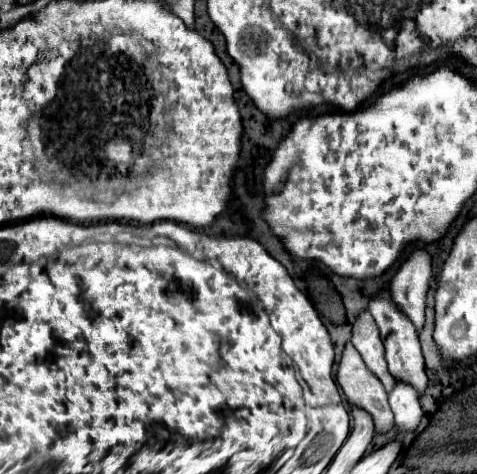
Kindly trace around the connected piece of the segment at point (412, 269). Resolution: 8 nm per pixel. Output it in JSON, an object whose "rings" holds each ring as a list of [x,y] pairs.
{"rings":[[[416,248],[396,270],[390,290],[400,310],[420,330],[424,324],[424,308],[428,282],[432,278],[432,256],[424,248]]]}

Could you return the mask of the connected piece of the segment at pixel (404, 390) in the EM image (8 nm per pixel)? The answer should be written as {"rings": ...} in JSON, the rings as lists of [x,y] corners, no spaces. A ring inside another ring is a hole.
{"rings":[[[396,380],[396,386],[388,392],[388,402],[394,412],[398,432],[414,430],[418,426],[418,390],[412,384]]]}

